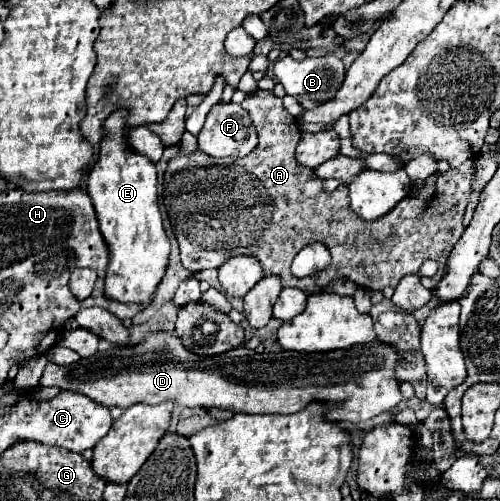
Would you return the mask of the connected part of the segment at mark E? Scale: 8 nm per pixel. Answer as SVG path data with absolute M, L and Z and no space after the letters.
M118 108L104 120L98 162L88 174L86 190L96 208L100 232L110 248L104 292L120 302L138 302L148 306L168 268L170 244L158 210L156 166L148 156L142 156L130 148L128 114L128 108Z

